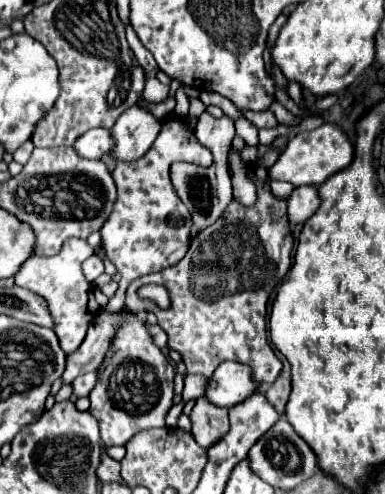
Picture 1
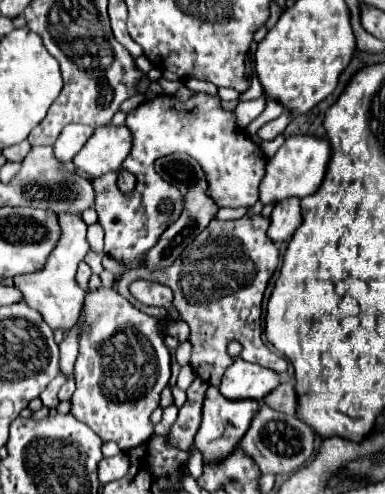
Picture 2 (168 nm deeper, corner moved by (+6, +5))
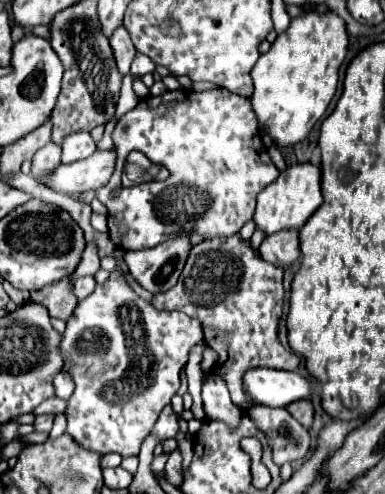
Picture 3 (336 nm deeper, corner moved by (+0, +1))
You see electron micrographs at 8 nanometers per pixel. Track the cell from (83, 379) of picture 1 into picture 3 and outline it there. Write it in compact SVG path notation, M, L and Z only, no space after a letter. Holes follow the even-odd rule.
M54 396L54 398L46 400L44 404L40 404L40 408L34 410L34 416L38 416L38 414L62 414L64 404L66 404L66 400L60 400L60 398Z

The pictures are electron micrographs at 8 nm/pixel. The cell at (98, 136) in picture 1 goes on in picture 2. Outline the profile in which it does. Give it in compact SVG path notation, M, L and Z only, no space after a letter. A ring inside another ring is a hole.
M70 124L62 130L62 136L54 144L54 154L62 162L72 162L74 156L82 150L86 140L92 136L94 128L86 128L82 124Z

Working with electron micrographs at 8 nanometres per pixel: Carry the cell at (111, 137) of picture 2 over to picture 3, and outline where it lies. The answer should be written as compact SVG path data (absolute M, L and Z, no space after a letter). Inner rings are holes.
M96 150L86 160L74 164L60 164L52 172L36 180L58 194L66 194L66 196L84 194L108 184L114 172L114 162L116 162L114 150L104 150L104 152Z

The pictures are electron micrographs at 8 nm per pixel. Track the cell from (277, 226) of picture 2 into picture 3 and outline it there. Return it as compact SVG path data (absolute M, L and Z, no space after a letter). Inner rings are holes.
M280 232L276 236L264 238L260 246L260 256L286 270L300 258L300 244L298 244L298 232Z

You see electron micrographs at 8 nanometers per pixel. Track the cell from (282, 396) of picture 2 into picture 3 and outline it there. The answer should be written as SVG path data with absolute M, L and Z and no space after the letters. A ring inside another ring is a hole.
M298 400L296 404L292 404L292 406L288 406L286 408L300 424L304 424L306 428L310 428L312 426L312 418L314 418L314 408L312 408L312 404L310 404L310 400Z

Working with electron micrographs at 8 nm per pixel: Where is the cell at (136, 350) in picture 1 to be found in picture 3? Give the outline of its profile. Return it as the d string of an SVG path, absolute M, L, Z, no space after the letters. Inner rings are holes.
M122 248L114 250L118 268L104 284L96 286L96 290L86 300L78 302L76 310L66 322L66 330L62 334L58 350L64 360L62 370L70 374L76 384L74 394L70 396L68 406L64 410L68 422L66 432L86 450L98 454L116 452L122 458L128 458L140 452L140 444L154 428L158 414L166 404L170 404L172 396L178 392L180 370L188 362L188 352L204 338L204 334L200 320L190 318L184 312L156 310L150 302L142 300L126 280L128 266L122 260L124 254L126 250Z

